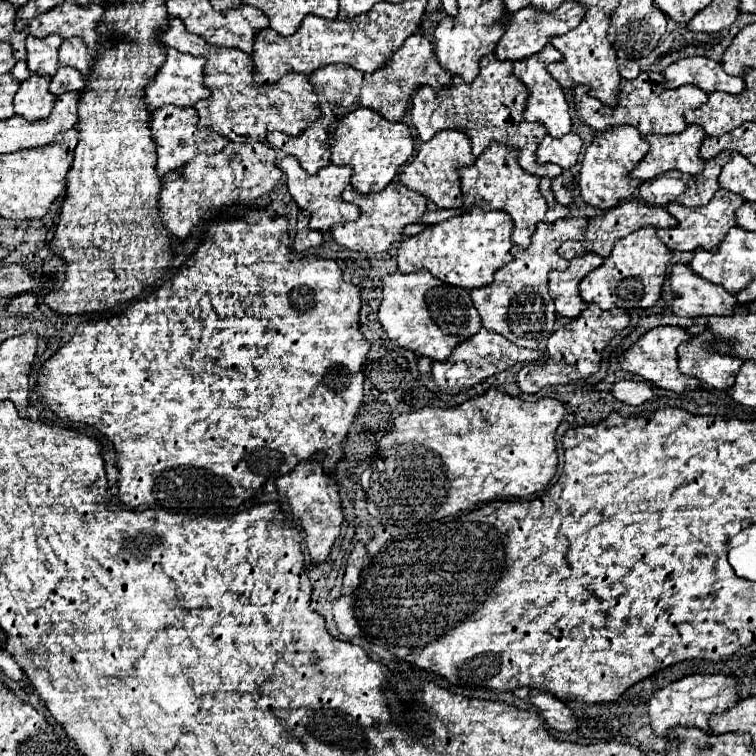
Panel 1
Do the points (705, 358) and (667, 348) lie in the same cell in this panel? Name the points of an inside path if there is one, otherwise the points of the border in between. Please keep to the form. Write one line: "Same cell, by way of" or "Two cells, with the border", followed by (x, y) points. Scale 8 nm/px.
Two cells, with the border (692, 337), (689, 342), (679, 345), (679, 348), (677, 349), (678, 368), (679, 371), (681, 371), (681, 373), (700, 379), (701, 385)

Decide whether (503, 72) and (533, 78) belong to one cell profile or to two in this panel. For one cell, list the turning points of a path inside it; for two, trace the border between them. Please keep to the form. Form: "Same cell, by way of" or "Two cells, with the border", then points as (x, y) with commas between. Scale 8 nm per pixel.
Two cells, with the border (513, 62), (513, 75), (521, 83), (525, 84), (528, 91), (524, 112), (525, 121), (543, 124), (547, 134)

